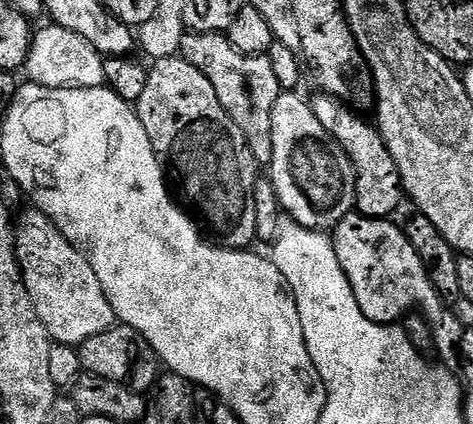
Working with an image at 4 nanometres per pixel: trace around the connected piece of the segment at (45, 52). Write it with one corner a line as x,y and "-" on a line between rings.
45,24
42,30
38,29
33,35
33,43
27,52
23,74
29,77
26,79
34,86
94,90
105,86
104,63
103,55
95,48
91,48
91,44
83,40
83,36
67,32
67,28
62,26

